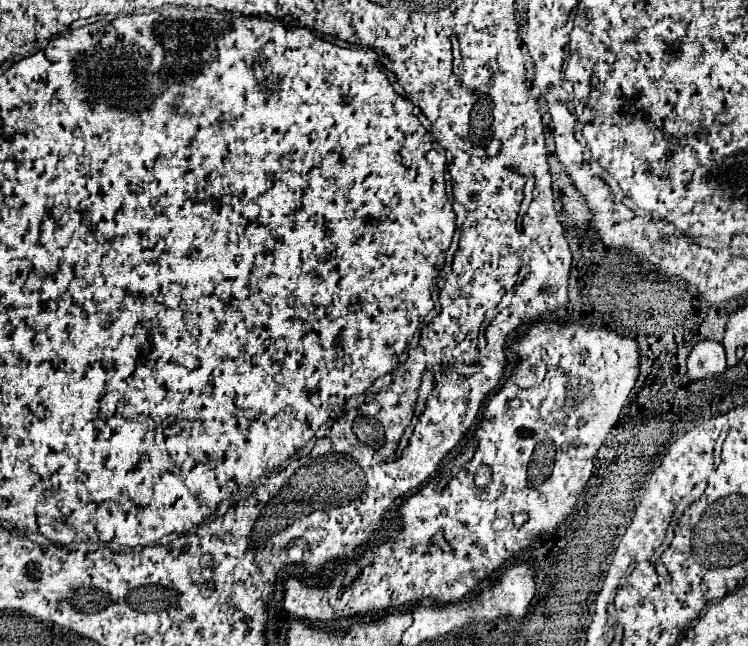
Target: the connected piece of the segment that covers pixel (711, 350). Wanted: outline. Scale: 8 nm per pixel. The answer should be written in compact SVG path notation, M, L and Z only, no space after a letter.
M715 340L699 342L687 358L689 380L705 380L725 372L725 350Z

